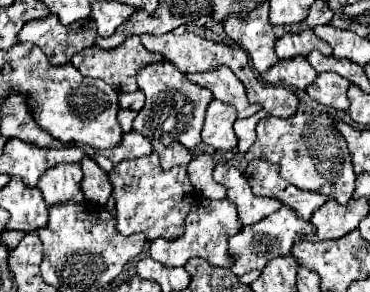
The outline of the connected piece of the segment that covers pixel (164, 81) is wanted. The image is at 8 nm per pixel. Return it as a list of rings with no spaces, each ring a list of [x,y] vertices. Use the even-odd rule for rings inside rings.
[[[160,61],[160,63],[154,63],[154,65],[146,65],[144,69],[140,69],[136,79],[138,79],[140,91],[146,95],[146,105],[142,107],[142,111],[138,111],[138,115],[134,119],[134,131],[142,133],[150,141],[154,141],[154,139],[162,141],[164,145],[180,143],[186,149],[198,147],[202,143],[200,131],[202,131],[206,107],[212,101],[212,93],[204,87],[198,87],[198,85],[190,83],[186,79],[186,75],[180,73],[170,61]],[[182,109],[184,109],[184,129],[162,129],[166,119],[170,115],[178,117]]]

